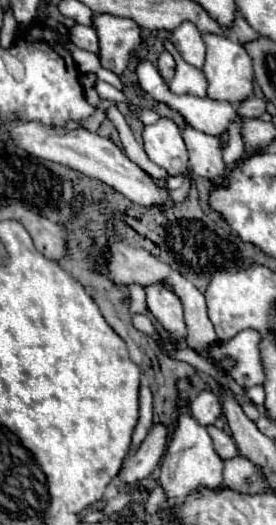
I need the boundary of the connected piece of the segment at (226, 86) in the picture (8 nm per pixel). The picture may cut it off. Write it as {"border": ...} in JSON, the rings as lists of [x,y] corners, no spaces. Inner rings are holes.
{"border":[[[206,34],[204,42],[206,42],[206,62],[204,62],[202,72],[208,82],[208,90],[206,90],[208,98],[240,104],[254,90],[252,60],[250,60],[248,52],[244,50],[244,46],[240,42],[228,40],[226,36],[220,36],[220,34]]]}

